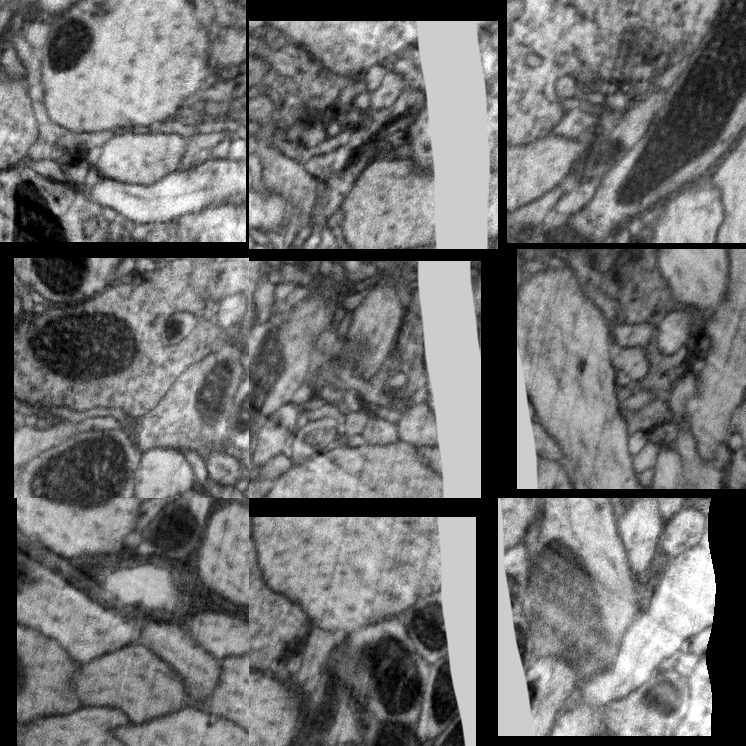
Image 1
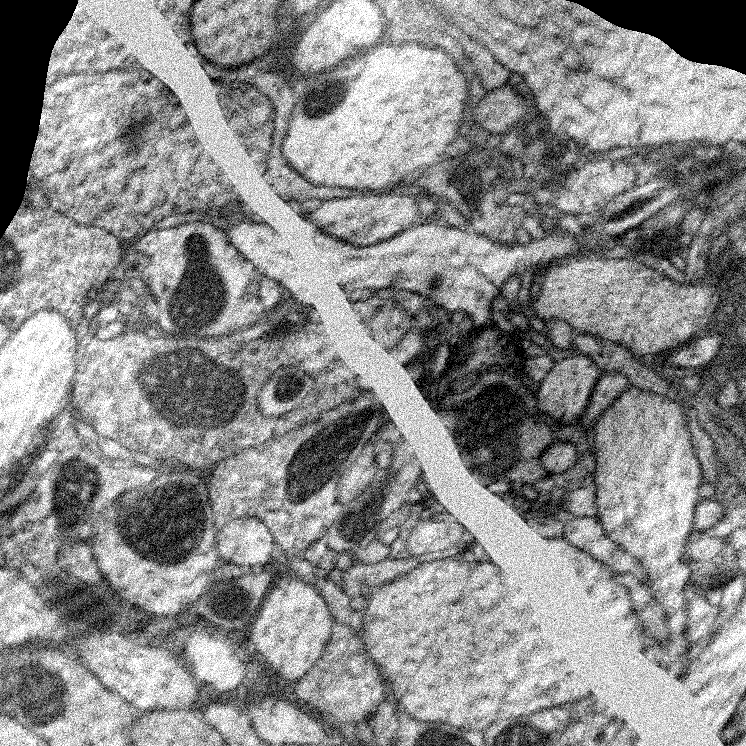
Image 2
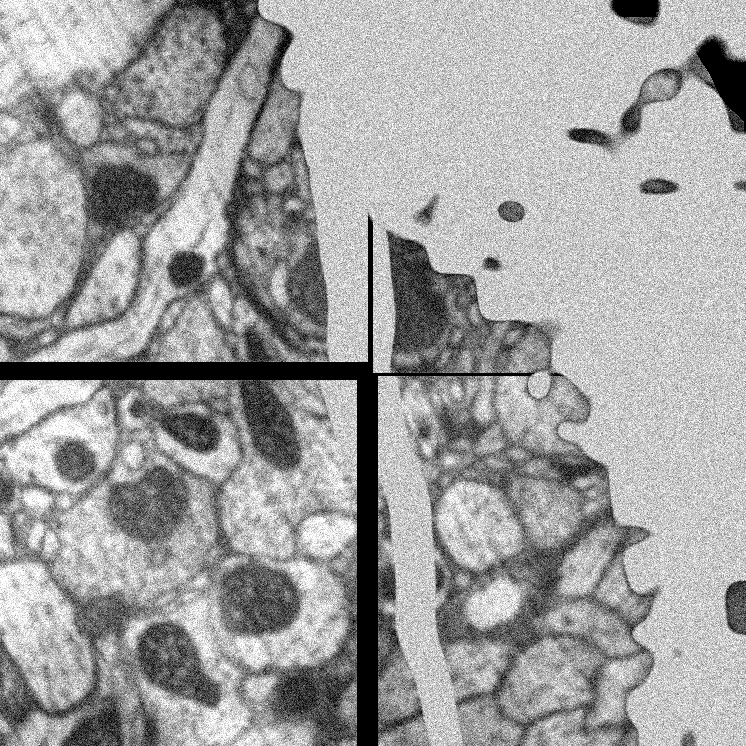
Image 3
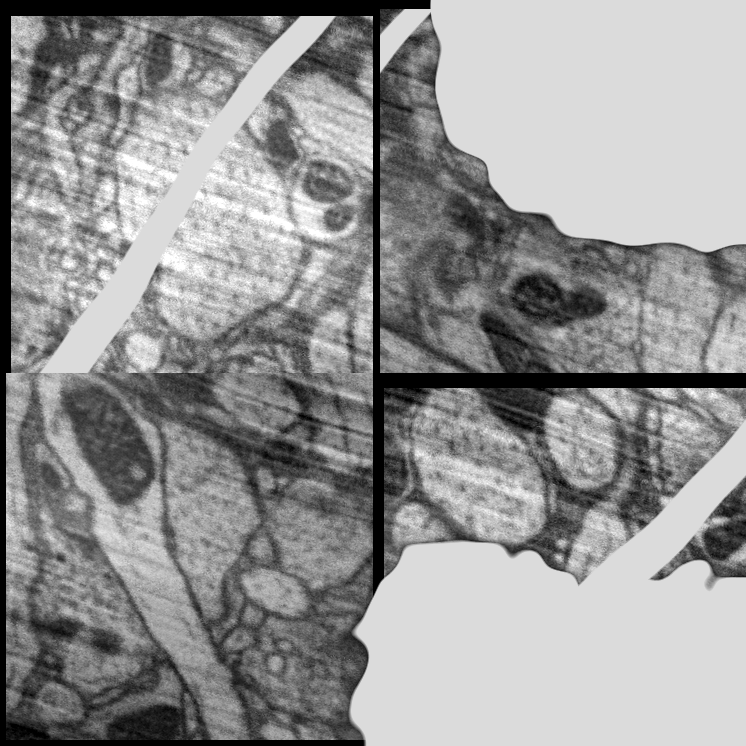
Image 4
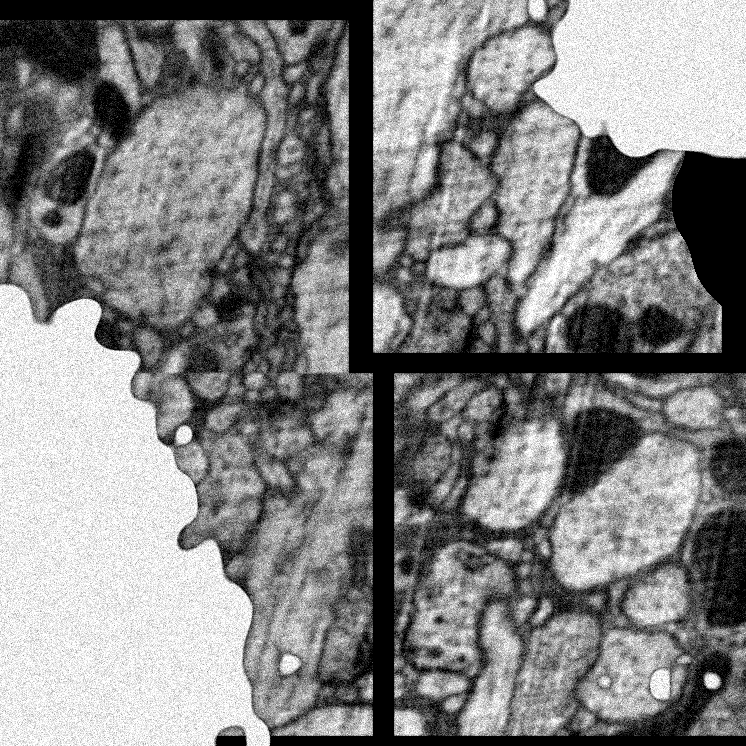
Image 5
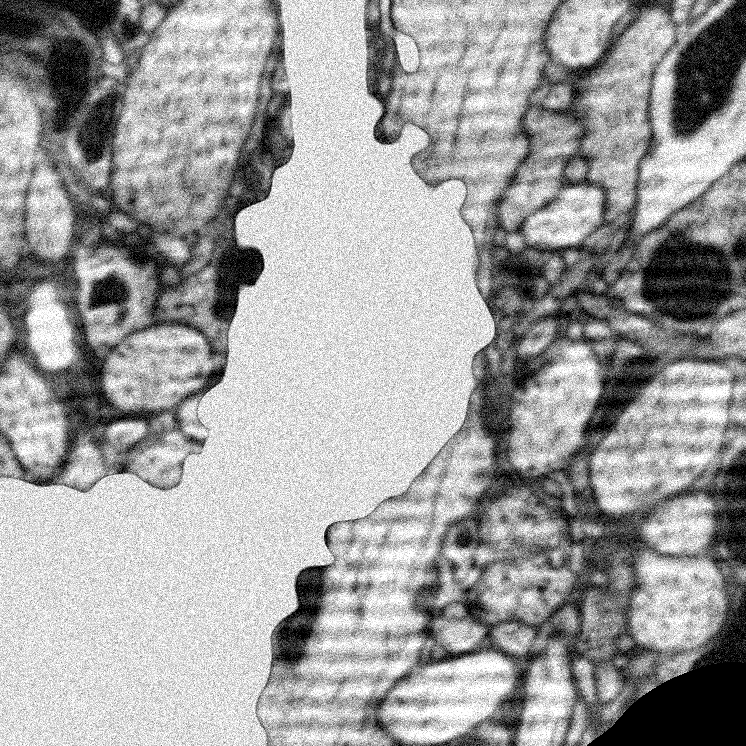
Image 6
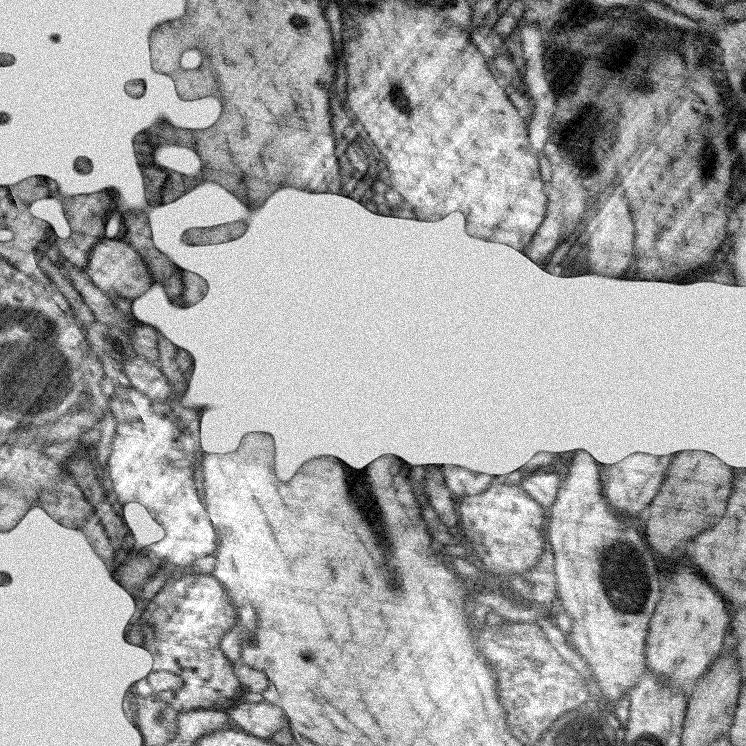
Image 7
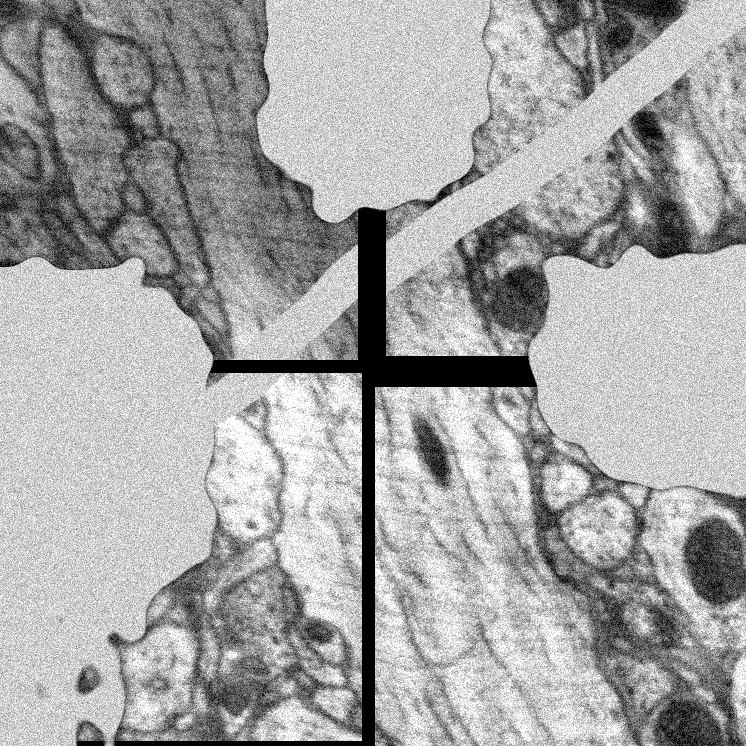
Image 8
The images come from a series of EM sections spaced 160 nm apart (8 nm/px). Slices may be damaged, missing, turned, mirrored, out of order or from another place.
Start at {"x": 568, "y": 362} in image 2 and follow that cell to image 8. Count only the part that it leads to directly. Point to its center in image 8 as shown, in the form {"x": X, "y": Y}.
{"x": 136, "y": 240}

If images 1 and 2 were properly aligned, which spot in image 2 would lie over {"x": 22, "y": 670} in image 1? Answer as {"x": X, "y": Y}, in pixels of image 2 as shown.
{"x": 53, "y": 695}

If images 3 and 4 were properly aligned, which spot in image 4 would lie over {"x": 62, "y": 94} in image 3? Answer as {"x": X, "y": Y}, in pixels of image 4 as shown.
{"x": 38, "y": 712}

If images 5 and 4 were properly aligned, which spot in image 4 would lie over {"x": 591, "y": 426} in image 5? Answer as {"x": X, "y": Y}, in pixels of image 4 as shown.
{"x": 148, "y": 726}

